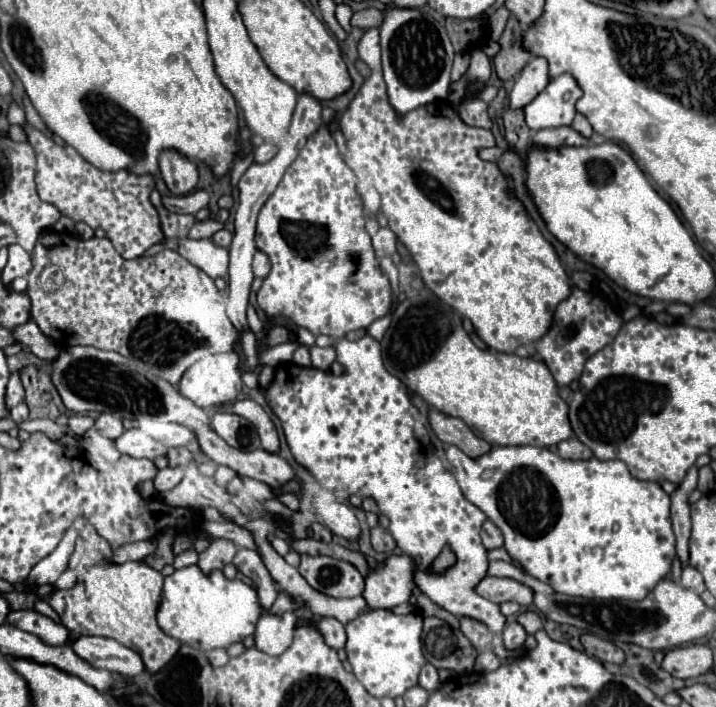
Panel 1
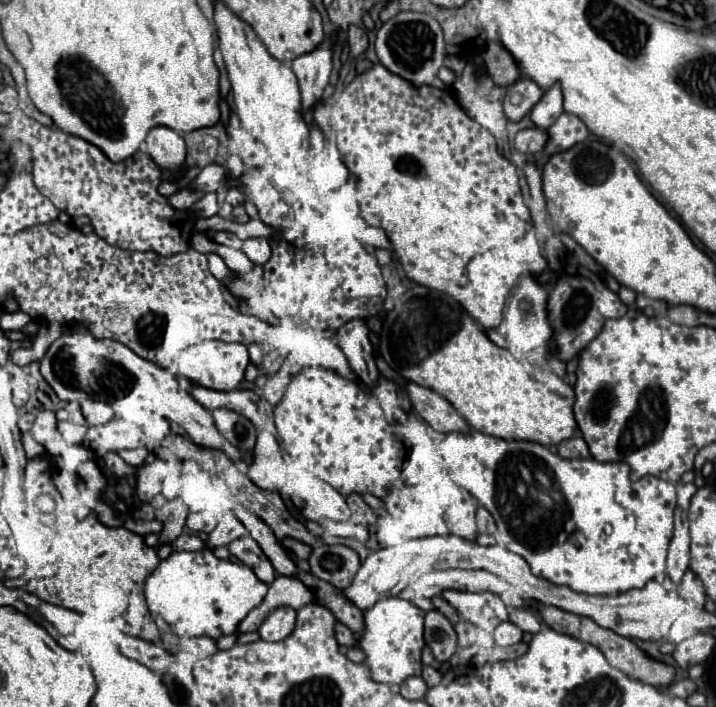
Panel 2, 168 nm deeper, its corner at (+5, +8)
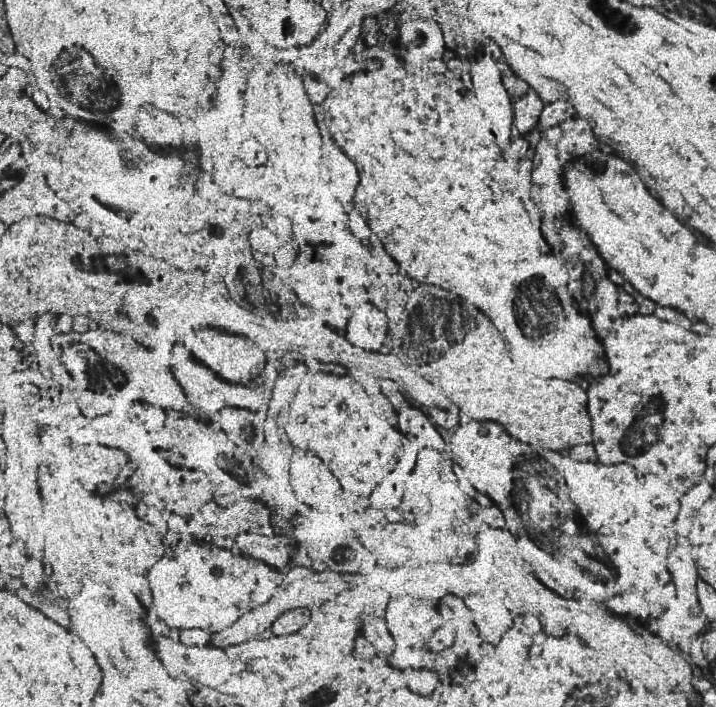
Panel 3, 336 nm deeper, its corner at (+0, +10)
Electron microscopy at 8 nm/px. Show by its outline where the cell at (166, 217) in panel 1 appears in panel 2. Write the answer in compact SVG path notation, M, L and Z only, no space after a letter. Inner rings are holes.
M182 188L182 190L178 190L176 194L172 194L172 196L168 198L168 202L170 202L170 206L176 208L176 210L188 210L188 208L192 208L192 204L194 204L198 198L202 198L202 196L204 196L202 192L192 192L192 190L188 190L188 188Z

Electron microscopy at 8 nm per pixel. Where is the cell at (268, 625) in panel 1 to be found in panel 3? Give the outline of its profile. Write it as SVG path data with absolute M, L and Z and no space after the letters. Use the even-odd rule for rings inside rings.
M295 608L295 610L289 610L285 614L281 614L273 626L271 626L271 632L273 634L293 634L297 632L299 628L303 628L309 620L309 610L303 610L303 608Z

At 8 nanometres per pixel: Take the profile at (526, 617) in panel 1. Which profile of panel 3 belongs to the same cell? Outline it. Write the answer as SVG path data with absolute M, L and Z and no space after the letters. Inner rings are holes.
M529 614L515 616L515 620L513 620L513 628L519 630L519 632L523 632L525 636L533 636L533 634L537 634L537 632L543 630L541 624L539 624L539 620L533 618L533 616L529 616Z

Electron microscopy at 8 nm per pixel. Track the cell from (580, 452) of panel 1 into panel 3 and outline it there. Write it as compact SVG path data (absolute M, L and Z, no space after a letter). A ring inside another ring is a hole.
M575 444L569 448L569 458L579 460L579 462L597 462L597 452L593 444Z

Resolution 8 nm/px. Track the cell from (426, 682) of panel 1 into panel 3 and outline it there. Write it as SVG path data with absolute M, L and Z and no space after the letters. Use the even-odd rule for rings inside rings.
M443 624L441 628L435 630L435 634L431 636L429 640L429 648L433 654L439 654L439 652L445 652L449 646L453 644L453 632Z

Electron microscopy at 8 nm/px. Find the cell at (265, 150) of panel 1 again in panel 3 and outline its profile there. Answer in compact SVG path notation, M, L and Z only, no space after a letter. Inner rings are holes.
M247 140L241 146L239 154L241 154L241 160L247 166L263 166L267 162L267 152L265 152L265 148L257 140Z

